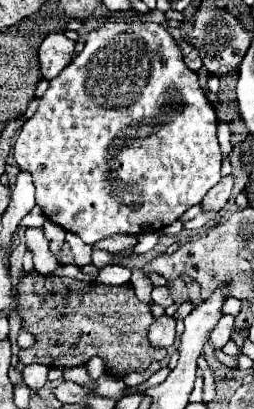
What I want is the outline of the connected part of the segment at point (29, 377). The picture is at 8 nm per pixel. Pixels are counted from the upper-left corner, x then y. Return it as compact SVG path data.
M44 365L24 367L24 381L32 391L38 391L40 387L44 387L46 379L48 379L48 367L44 367Z

